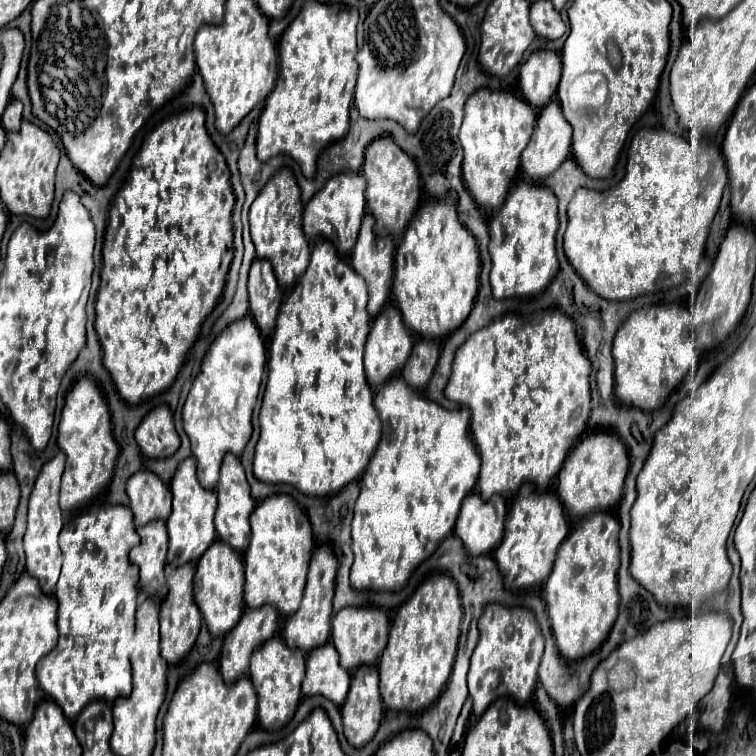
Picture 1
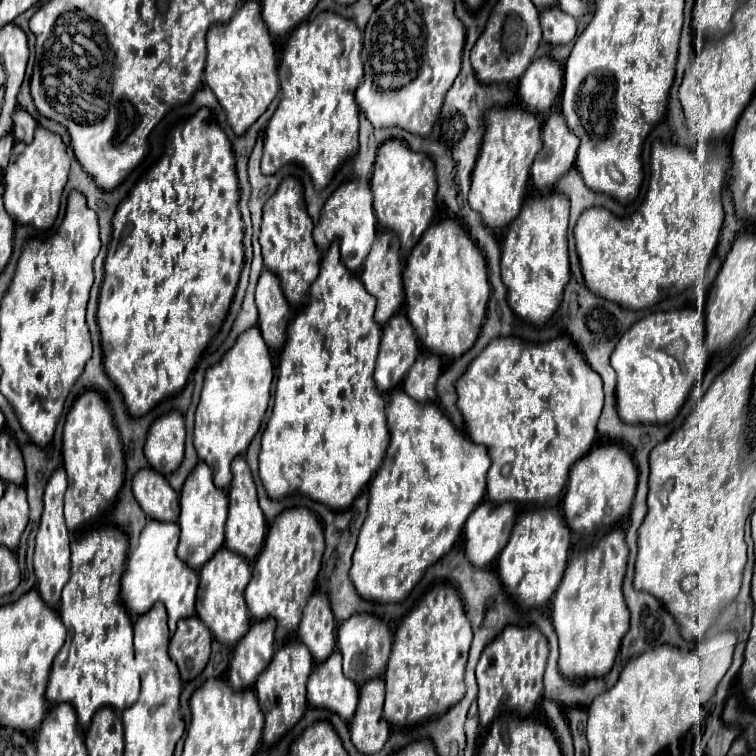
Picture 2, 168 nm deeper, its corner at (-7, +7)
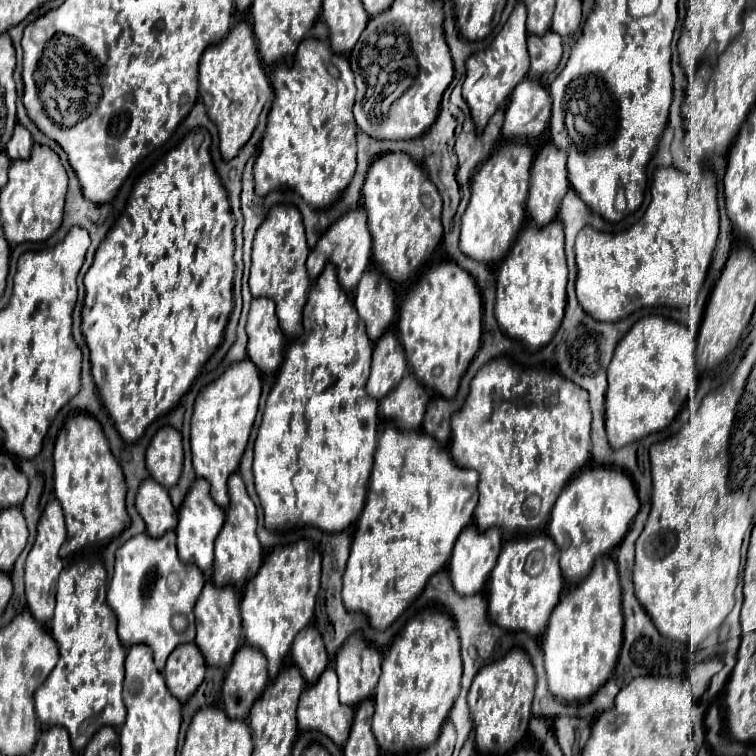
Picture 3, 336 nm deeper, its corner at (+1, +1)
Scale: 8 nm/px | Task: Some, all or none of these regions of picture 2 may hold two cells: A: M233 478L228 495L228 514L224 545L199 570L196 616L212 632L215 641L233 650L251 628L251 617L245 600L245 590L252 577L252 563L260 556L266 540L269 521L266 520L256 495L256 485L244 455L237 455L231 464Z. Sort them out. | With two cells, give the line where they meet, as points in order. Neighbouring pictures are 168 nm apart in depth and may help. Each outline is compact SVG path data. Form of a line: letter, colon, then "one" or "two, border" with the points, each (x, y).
A: two, border (223, 546), (234, 550), (251, 563)

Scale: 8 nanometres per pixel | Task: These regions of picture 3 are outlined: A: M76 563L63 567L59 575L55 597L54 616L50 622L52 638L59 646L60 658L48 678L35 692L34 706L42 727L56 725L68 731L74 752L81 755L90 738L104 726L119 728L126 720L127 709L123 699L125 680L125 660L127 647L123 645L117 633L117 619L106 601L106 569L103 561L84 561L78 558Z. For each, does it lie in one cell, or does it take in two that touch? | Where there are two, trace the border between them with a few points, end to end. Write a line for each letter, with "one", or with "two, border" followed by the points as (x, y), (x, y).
A: one

